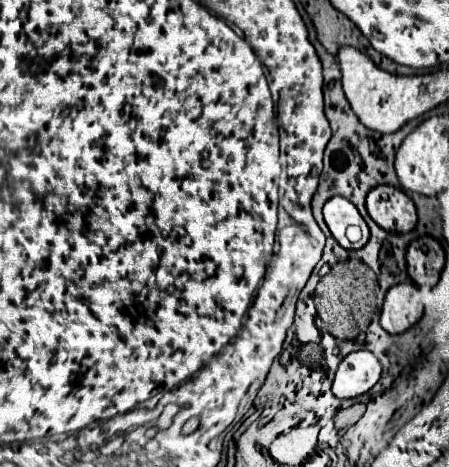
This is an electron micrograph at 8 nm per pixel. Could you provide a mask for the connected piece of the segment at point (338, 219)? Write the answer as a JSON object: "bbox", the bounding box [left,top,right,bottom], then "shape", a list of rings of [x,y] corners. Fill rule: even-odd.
{"bbox":[324,196,370,250],"shape":[[[334,196],[332,200],[328,200],[324,204],[324,222],[326,226],[330,228],[334,240],[346,248],[346,250],[358,250],[362,248],[368,238],[370,238],[370,232],[368,232],[368,226],[364,222],[364,218],[360,216],[360,212],[356,210],[356,206],[348,200],[344,200],[342,196]],[[348,226],[358,226],[362,230],[362,238],[352,244],[348,238],[346,238],[346,228]]]}

